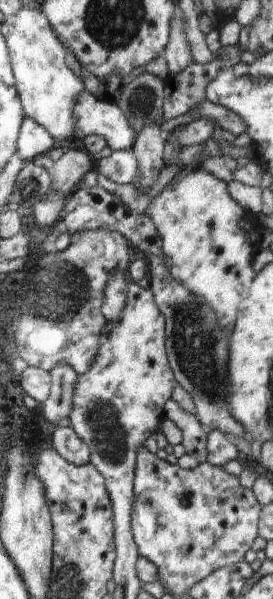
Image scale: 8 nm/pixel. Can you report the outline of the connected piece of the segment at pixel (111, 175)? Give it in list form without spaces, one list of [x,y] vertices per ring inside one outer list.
[[[132,149],[116,150],[109,157],[98,159],[93,169],[115,183],[128,184],[135,181],[139,163]]]

